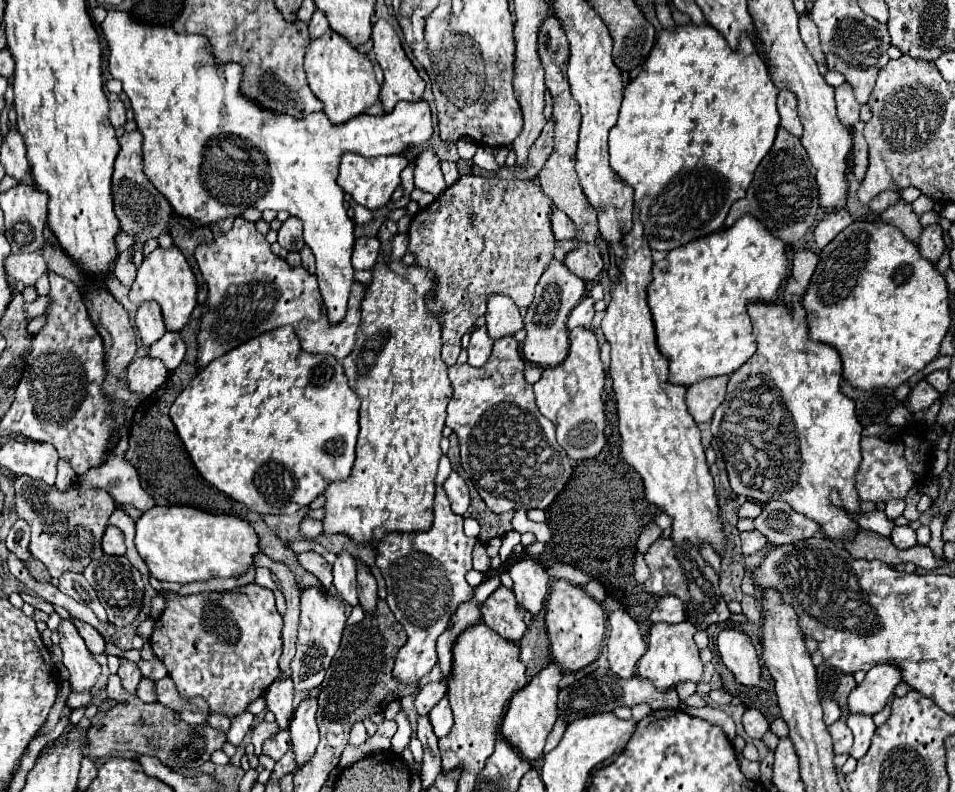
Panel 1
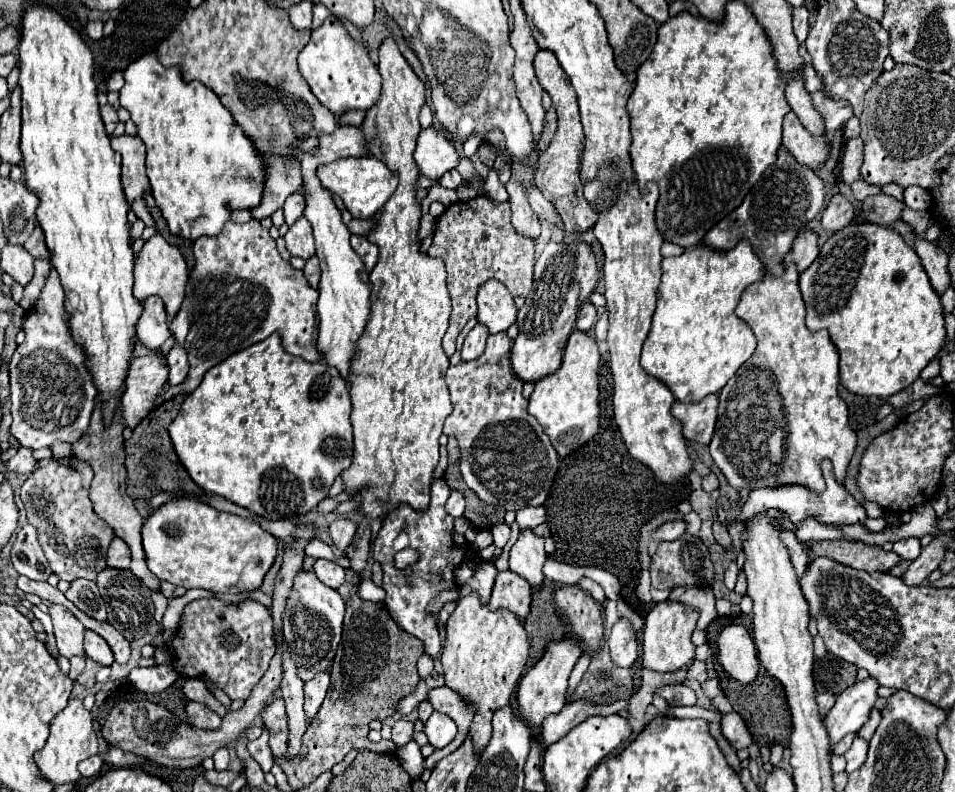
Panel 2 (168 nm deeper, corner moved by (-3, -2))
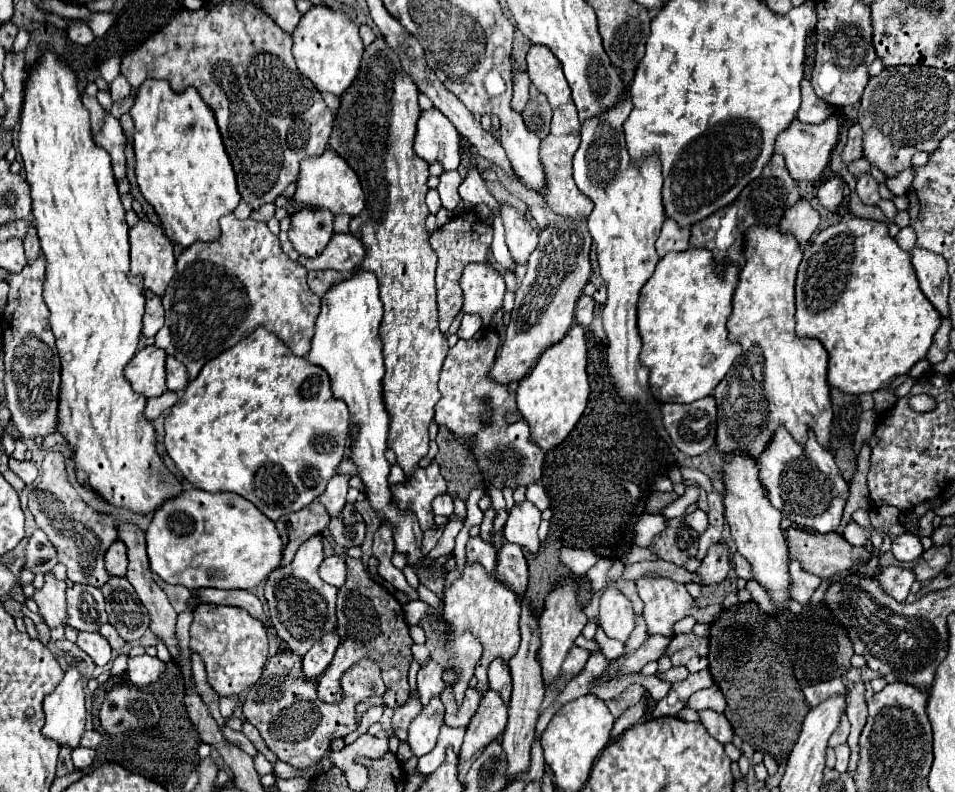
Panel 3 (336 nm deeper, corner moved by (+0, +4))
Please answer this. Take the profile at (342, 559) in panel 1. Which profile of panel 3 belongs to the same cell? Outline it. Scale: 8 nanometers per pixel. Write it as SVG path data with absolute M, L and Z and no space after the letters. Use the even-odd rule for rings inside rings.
M334 475L326 485L326 491L318 497L330 515L340 515L346 503L346 491L348 491L350 477L352 475Z

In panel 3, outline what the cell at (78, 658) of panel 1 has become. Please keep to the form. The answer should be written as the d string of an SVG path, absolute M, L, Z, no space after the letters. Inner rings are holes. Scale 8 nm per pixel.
M52 573L44 575L42 589L34 591L32 597L38 605L40 615L44 617L44 623L48 627L64 627L66 619L66 583L56 579Z

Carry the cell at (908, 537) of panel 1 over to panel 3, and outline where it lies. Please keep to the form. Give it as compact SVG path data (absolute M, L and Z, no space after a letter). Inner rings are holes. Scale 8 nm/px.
M904 533L904 535L898 535L894 541L892 541L892 553L898 561L916 561L920 555L922 555L922 543L920 543L920 537L916 537L914 533Z

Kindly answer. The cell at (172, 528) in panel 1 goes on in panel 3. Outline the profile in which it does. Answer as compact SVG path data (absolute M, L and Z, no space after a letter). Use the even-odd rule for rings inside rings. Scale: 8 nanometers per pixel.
M186 489L172 501L166 501L152 517L146 531L150 569L158 573L170 585L184 585L186 589L214 587L214 589L254 589L262 583L270 571L280 567L282 561L282 541L276 531L274 521L270 521L262 511L258 511L250 501L236 493L218 491L208 493L202 489Z

